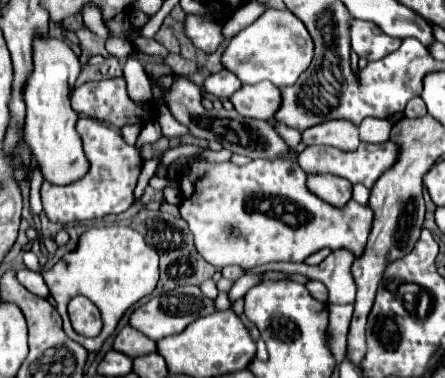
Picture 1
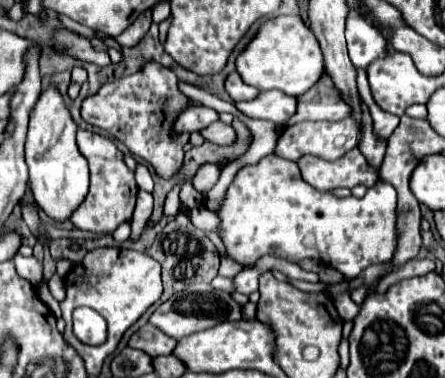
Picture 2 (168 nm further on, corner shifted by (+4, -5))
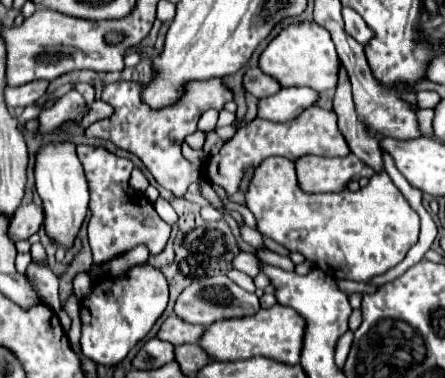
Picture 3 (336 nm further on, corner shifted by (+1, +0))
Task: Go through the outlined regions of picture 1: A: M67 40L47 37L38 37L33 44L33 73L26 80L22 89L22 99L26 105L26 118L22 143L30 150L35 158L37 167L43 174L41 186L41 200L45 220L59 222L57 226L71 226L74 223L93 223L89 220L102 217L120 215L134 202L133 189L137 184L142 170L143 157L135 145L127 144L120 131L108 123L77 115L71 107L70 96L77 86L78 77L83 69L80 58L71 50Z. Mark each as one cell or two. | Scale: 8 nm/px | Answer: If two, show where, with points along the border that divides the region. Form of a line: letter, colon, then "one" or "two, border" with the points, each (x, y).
A: two, border (80, 116), (75, 129), (88, 159), (88, 170), (73, 183), (57, 185), (44, 181)

